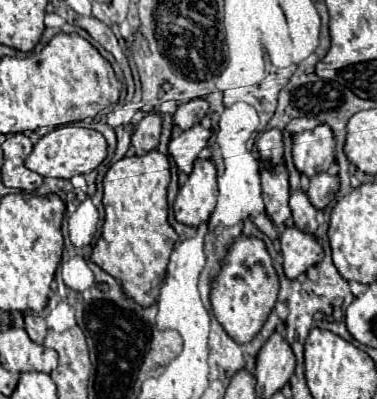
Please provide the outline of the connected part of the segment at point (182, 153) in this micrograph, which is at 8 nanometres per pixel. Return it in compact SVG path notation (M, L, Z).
M197 124L189 130L177 132L171 138L169 154L181 172L189 174L193 170L193 162L195 162L197 154L207 146L209 136L211 136L211 130L205 130L201 124Z

